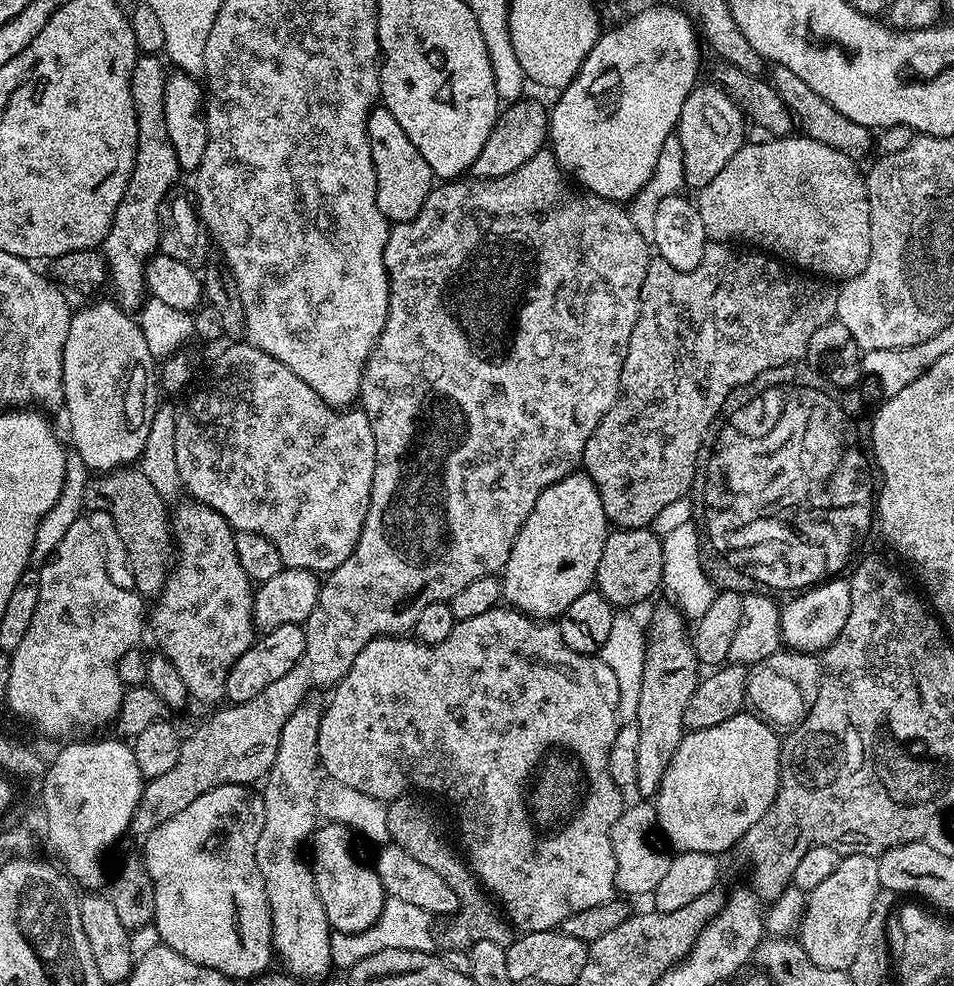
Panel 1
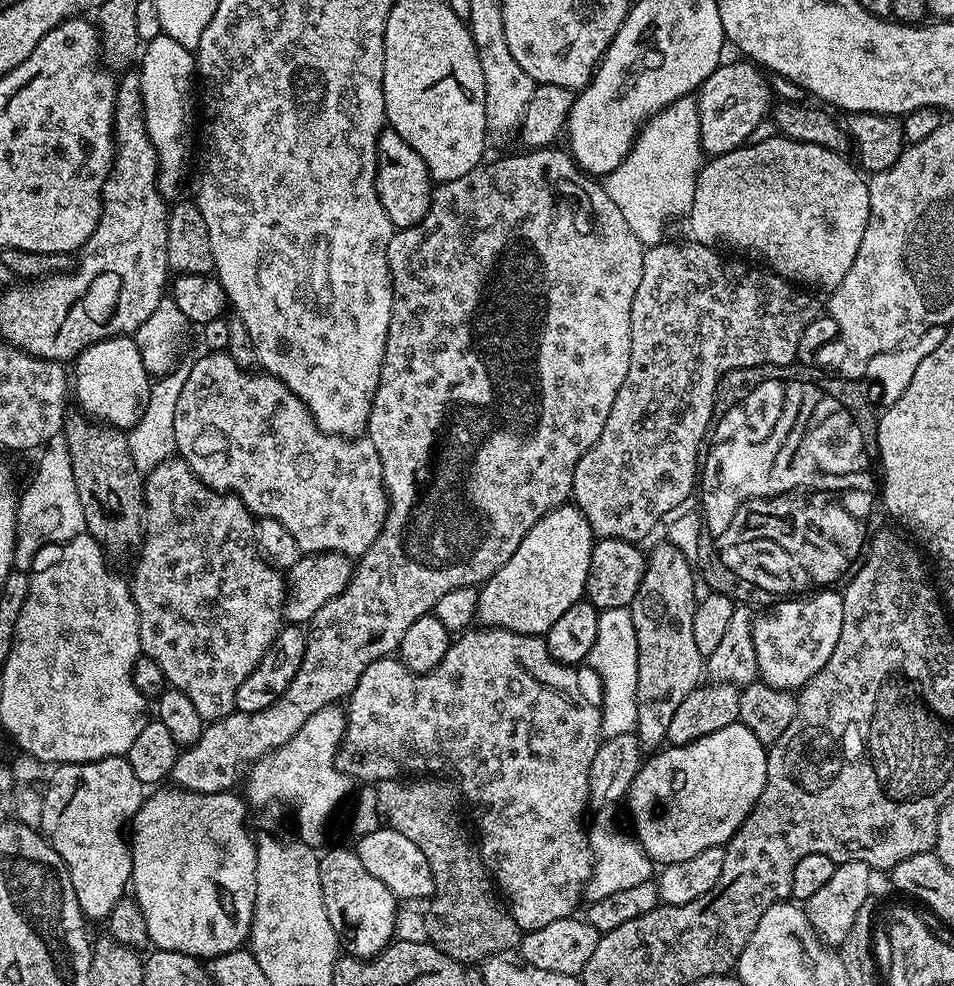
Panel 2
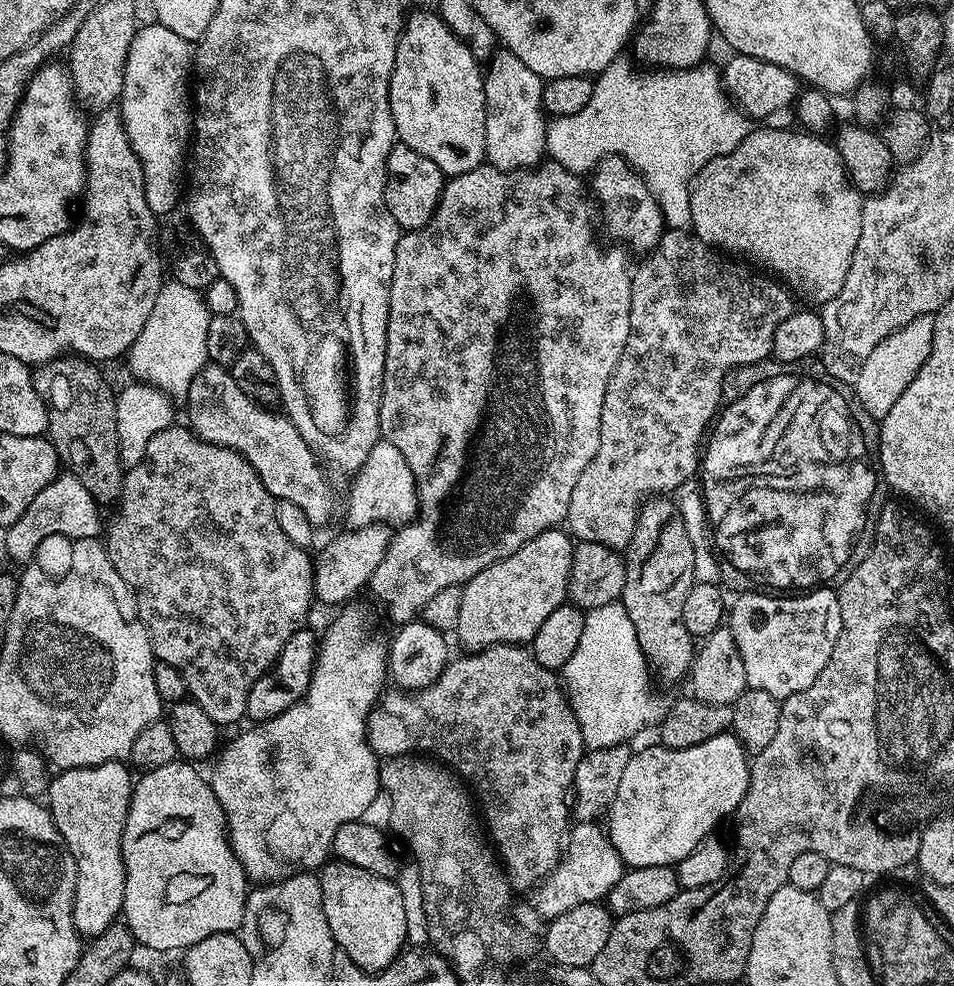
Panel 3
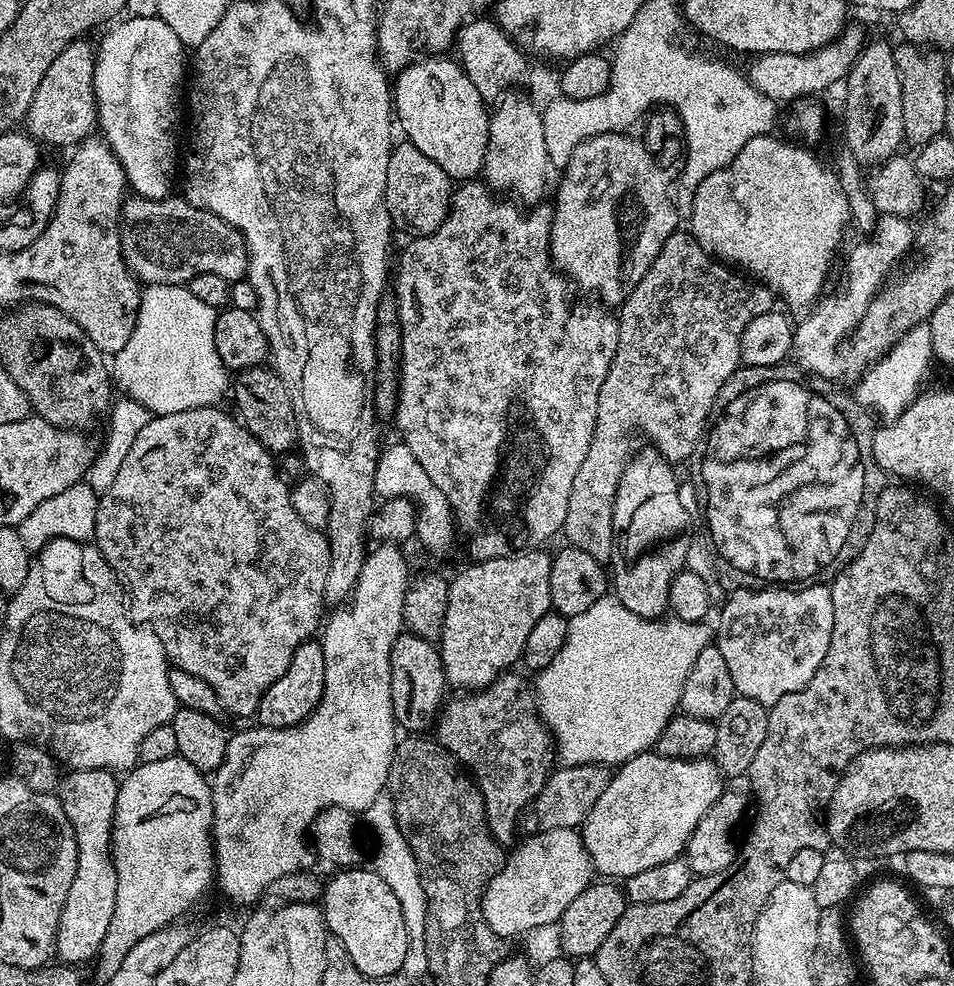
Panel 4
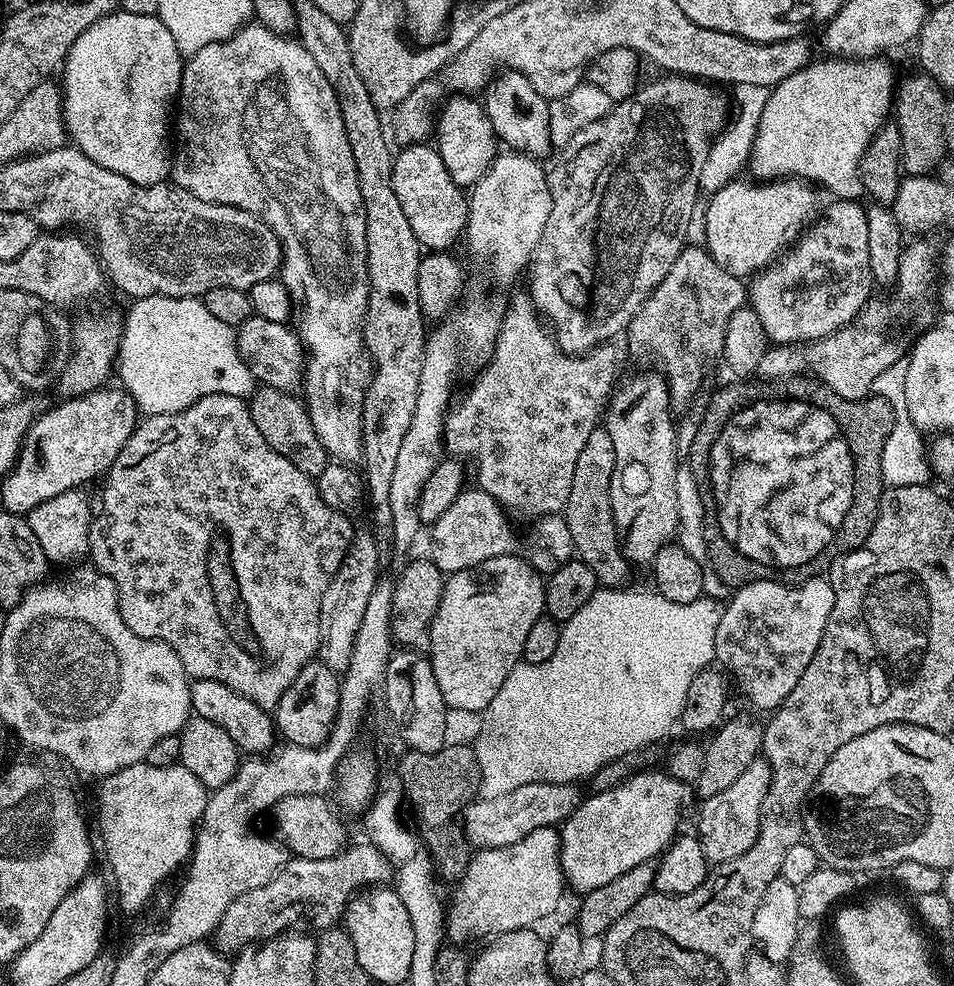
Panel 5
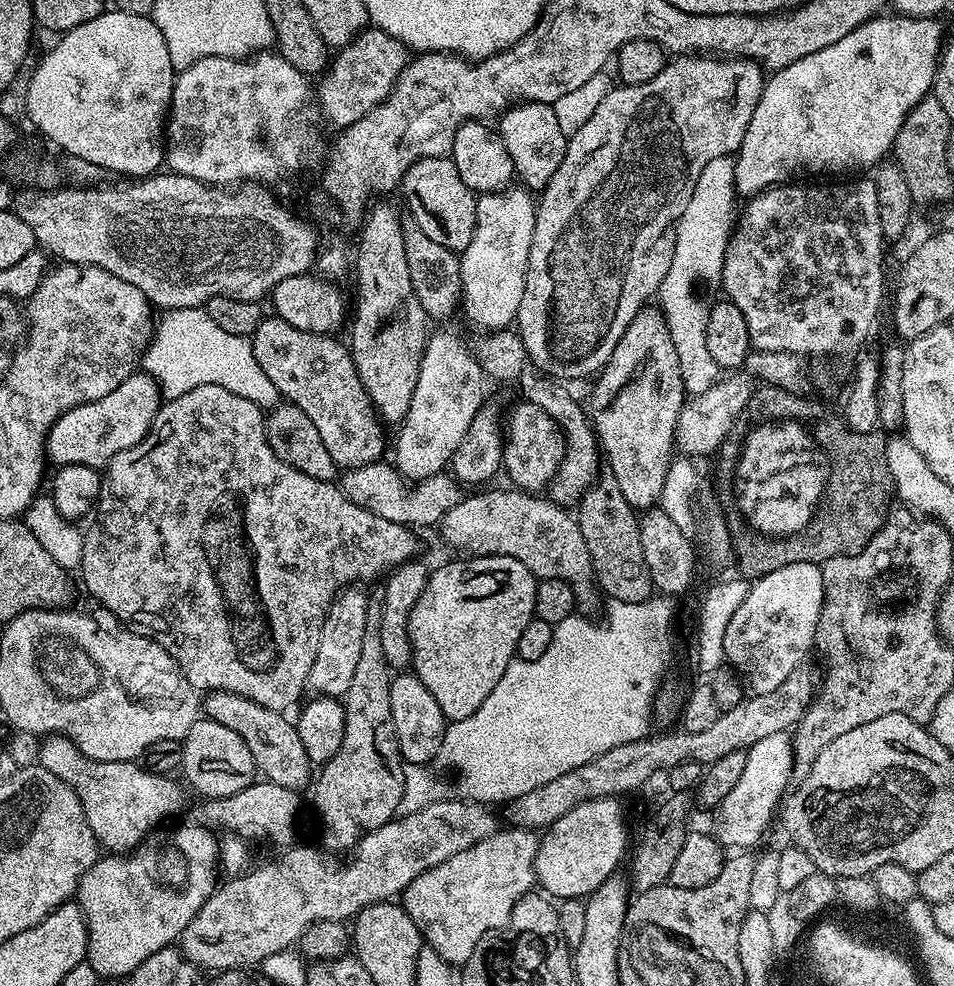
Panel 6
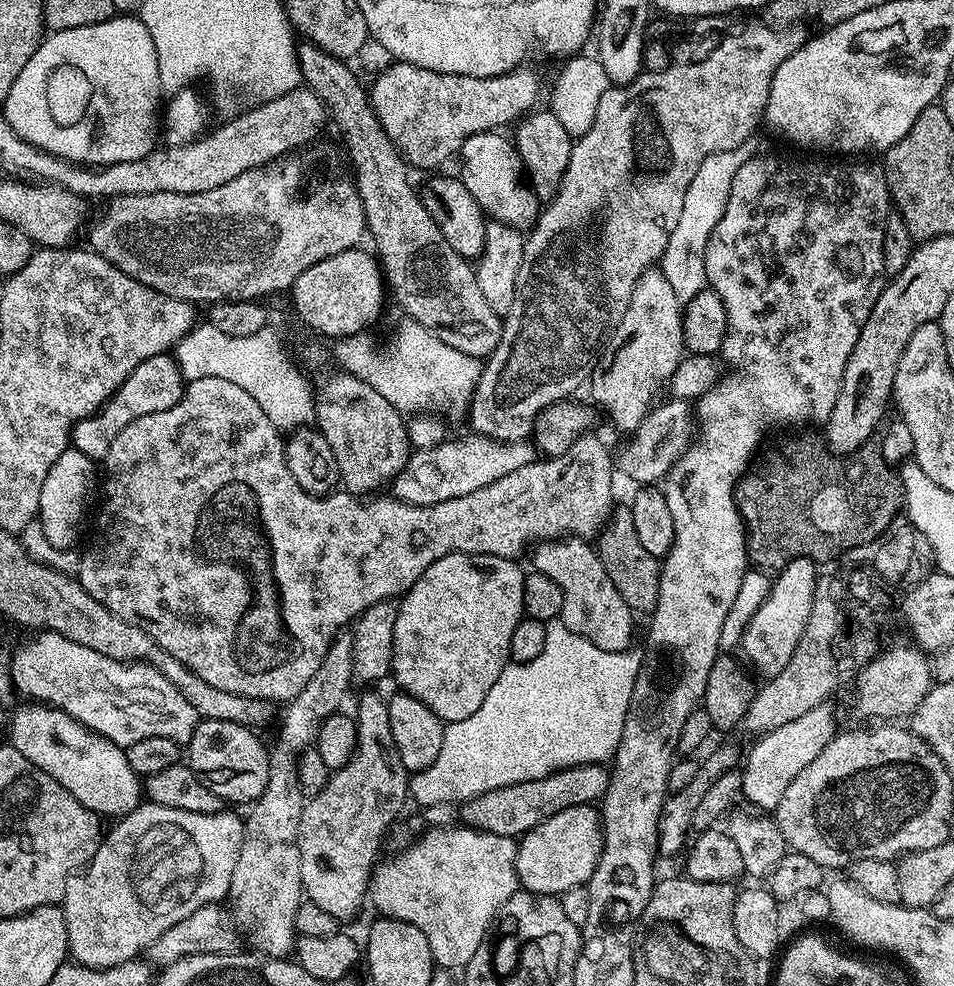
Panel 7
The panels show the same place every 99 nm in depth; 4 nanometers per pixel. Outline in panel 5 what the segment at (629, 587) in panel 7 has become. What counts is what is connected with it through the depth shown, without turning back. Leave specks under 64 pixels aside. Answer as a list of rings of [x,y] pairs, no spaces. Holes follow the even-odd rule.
[[[597,426],[590,438],[586,438],[586,446],[582,446],[582,452],[578,454],[578,466],[574,466],[574,482],[570,482],[570,494],[564,504],[563,517],[566,526],[570,526],[570,538],[575,555],[594,570],[597,585],[605,588],[618,588],[625,583],[630,565],[620,550],[620,538],[616,535],[614,526],[614,514],[610,506],[610,478],[616,465],[614,458],[614,445],[610,442],[610,434],[602,426]]]

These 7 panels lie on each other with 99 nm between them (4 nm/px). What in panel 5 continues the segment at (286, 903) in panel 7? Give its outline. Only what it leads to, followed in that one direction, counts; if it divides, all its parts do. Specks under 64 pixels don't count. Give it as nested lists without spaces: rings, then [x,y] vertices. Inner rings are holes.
[[[368,530],[357,531],[344,561],[338,566],[334,578],[330,578],[330,586],[326,586],[326,594],[322,594],[318,656],[337,674],[343,673],[350,662],[354,638],[358,634],[358,626],[362,626],[362,614],[366,612],[366,602],[370,600],[378,579],[376,571],[380,568],[379,560],[382,560],[382,554],[376,549],[375,535]]]

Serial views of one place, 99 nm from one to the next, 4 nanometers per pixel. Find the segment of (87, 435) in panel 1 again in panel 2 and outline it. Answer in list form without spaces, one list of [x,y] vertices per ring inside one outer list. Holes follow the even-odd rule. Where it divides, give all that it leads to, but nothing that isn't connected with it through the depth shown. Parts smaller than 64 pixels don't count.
[[[112,336],[91,344],[76,358],[72,369],[72,388],[86,416],[118,430],[136,425],[149,396],[150,375],[142,364],[133,337]]]

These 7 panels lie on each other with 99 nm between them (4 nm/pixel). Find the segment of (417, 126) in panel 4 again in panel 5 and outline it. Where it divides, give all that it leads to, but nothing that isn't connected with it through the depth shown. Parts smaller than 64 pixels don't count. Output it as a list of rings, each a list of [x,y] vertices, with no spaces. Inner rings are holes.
[[[452,94],[449,97],[440,116],[438,112],[434,120],[434,147],[439,152],[442,162],[446,162],[450,178],[454,178],[454,182],[461,188],[468,190],[488,173],[496,160],[496,131],[494,126],[490,126],[490,118],[484,112],[484,105],[479,99],[469,98],[464,94]]]

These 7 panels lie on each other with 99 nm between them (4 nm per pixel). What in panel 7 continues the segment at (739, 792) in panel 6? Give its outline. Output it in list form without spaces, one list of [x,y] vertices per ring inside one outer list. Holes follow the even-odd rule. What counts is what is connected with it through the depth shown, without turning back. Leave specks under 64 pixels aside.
[[[827,703],[814,706],[802,718],[794,718],[794,722],[786,722],[786,726],[778,726],[778,730],[770,730],[759,737],[760,740],[748,752],[748,761],[742,764],[744,773],[743,799],[749,800],[756,810],[774,810],[782,798],[786,786],[818,758],[818,754],[832,741],[838,731],[836,720],[828,709]]]

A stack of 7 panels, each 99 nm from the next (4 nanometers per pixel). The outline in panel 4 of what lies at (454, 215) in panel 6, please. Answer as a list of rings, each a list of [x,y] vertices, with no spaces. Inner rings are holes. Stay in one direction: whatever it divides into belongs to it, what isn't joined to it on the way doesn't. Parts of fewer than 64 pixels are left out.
[[[401,142],[393,147],[390,162],[386,166],[386,182],[384,183],[384,204],[392,216],[393,225],[400,227],[401,224],[406,231],[412,232],[408,234],[416,236],[425,236],[438,230],[438,226],[442,226],[442,222],[446,218],[448,207],[452,205],[453,191],[453,181],[442,170],[442,166],[438,166],[438,162],[430,162],[430,158],[426,158],[426,154],[422,154],[422,150],[418,150],[418,146]]]

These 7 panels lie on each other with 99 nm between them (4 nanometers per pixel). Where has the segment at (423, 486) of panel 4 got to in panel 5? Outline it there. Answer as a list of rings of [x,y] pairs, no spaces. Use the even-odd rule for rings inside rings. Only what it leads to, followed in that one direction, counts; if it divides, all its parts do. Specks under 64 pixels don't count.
[[[465,490],[454,503],[431,525],[432,552],[430,558],[445,574],[461,572],[478,566],[495,556],[519,553],[520,540],[508,525],[505,509],[490,494],[479,490]]]

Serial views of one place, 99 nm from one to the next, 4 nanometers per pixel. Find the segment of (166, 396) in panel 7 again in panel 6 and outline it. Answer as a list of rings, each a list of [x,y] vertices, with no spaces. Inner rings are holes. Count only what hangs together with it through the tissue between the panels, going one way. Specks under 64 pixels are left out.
[[[137,370],[126,377],[118,390],[110,390],[106,398],[74,406],[48,431],[46,456],[53,465],[90,466],[103,469],[122,450],[142,442],[154,422],[156,412],[162,403],[160,388],[156,379],[143,370]]]

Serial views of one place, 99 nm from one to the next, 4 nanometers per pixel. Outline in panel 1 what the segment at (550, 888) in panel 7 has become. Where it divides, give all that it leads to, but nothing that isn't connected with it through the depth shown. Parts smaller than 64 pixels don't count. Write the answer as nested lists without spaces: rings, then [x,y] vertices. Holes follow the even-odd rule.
[[[748,710],[734,718],[726,718],[726,722],[721,722],[719,726],[689,731],[678,750],[674,750],[674,758],[670,758],[670,766],[666,766],[666,774],[662,774],[660,788],[654,797],[658,832],[676,847],[677,853],[721,854],[727,848],[735,849],[746,830],[750,830],[750,826],[754,826],[754,822],[758,822],[758,818],[762,818],[774,802],[780,785],[781,743],[777,729]]]

